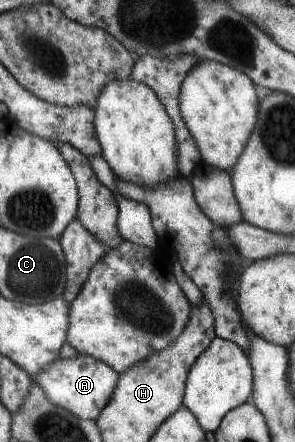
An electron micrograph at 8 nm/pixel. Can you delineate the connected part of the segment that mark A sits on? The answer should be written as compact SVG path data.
M77 355L77 358L57 358L41 372L31 374L31 380L39 384L45 390L47 398L58 406L65 408L80 419L97 420L99 412L105 408L115 386L119 380L119 373L107 366L105 362L95 359L92 356Z

